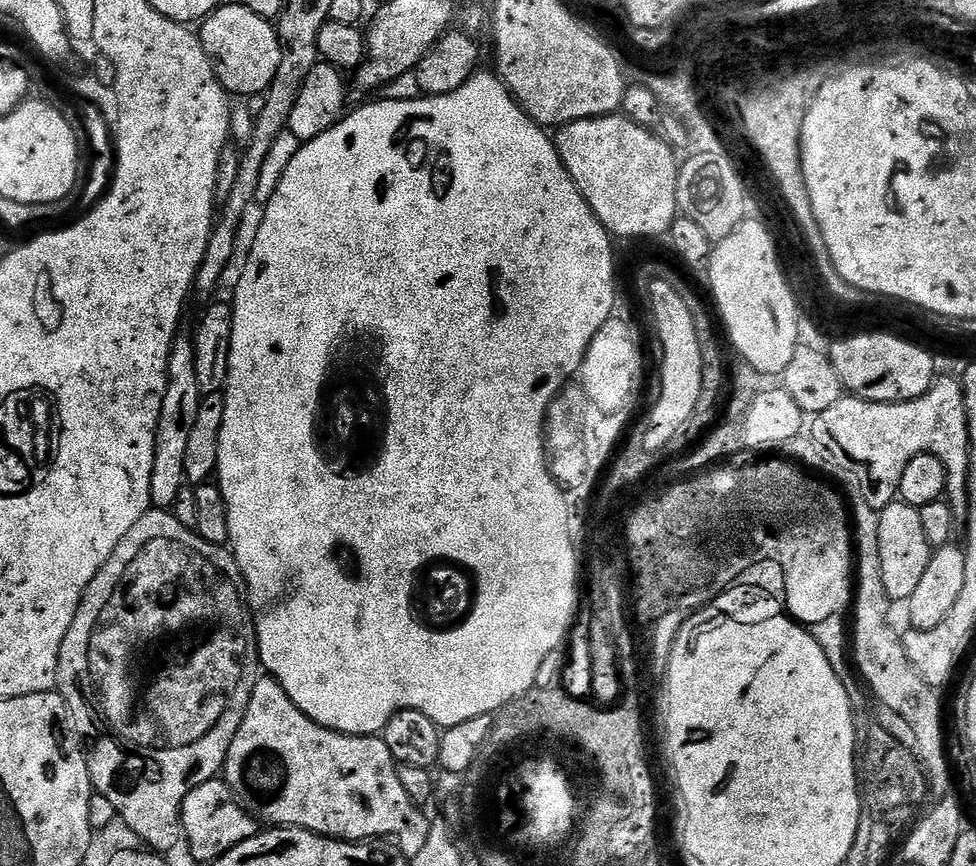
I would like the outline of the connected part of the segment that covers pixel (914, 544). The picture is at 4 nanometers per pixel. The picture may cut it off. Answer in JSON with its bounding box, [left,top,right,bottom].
[878,502,934,602]

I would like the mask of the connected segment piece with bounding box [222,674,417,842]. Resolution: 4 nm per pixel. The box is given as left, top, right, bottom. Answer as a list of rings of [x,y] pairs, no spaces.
[[[261,675],[250,694],[242,726],[230,742],[222,769],[222,779],[247,812],[268,826],[305,828],[320,836],[338,840],[374,840],[396,838],[406,824],[410,811],[417,805],[402,790],[398,763],[379,735],[348,736],[311,720],[282,690],[274,677]]]

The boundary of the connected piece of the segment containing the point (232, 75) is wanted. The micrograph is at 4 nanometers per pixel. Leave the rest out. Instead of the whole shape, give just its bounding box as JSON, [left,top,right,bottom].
[198,2,282,97]

